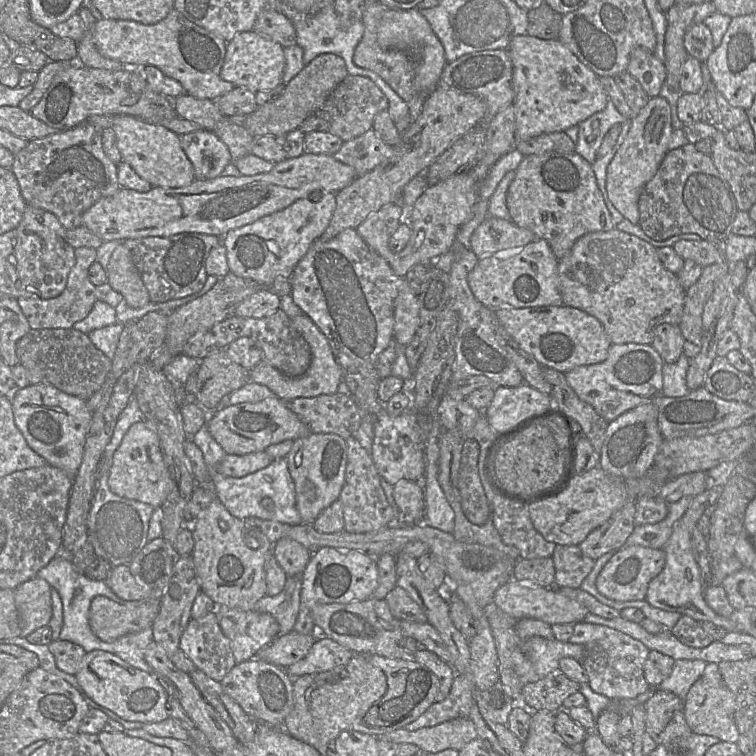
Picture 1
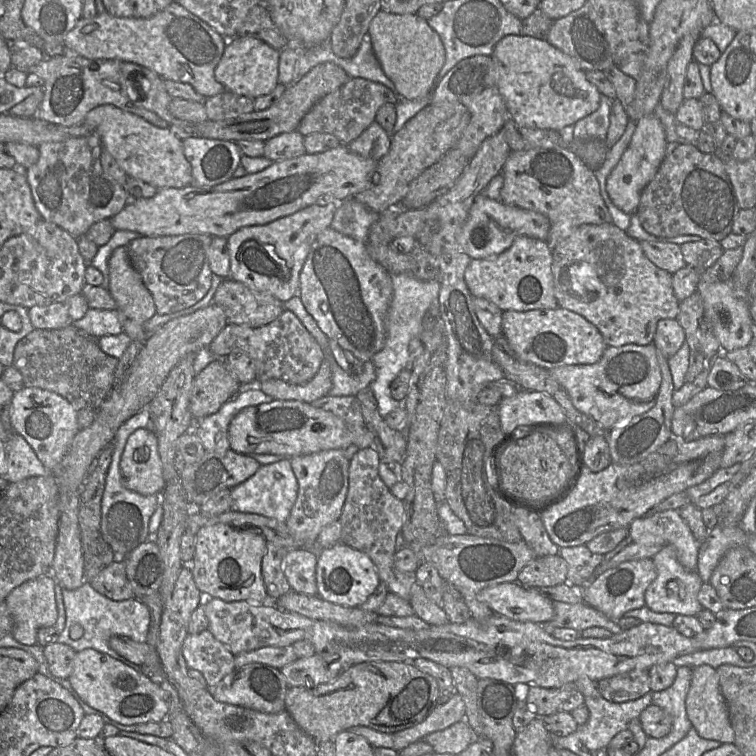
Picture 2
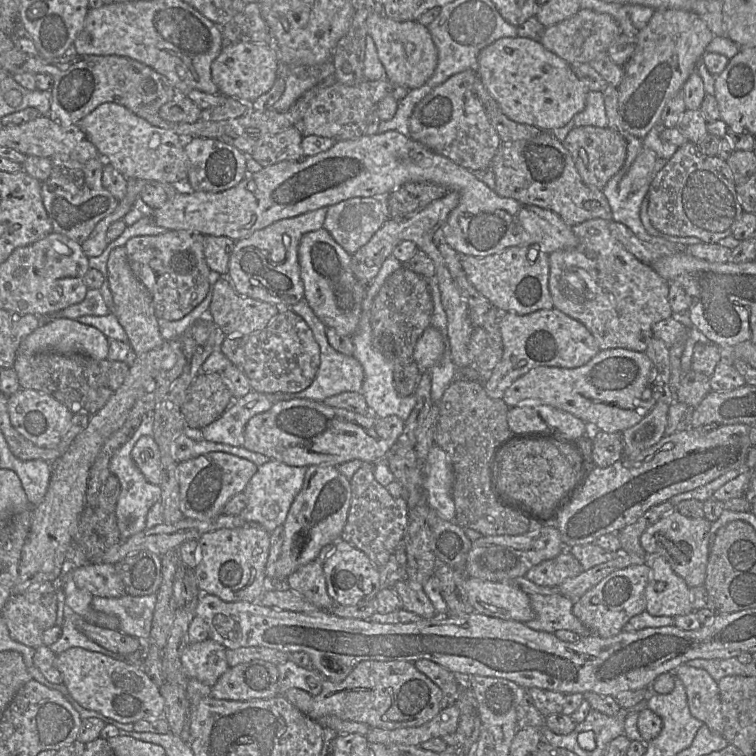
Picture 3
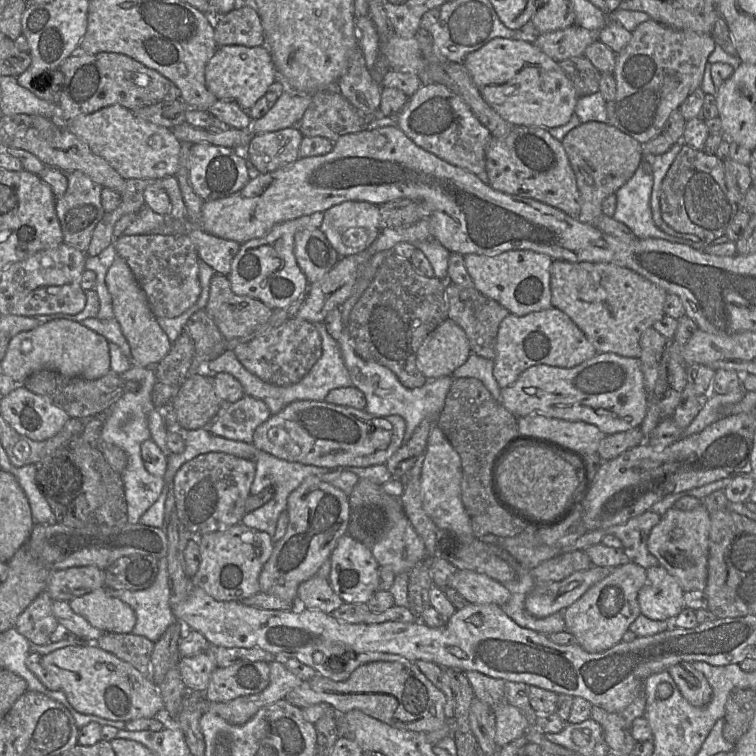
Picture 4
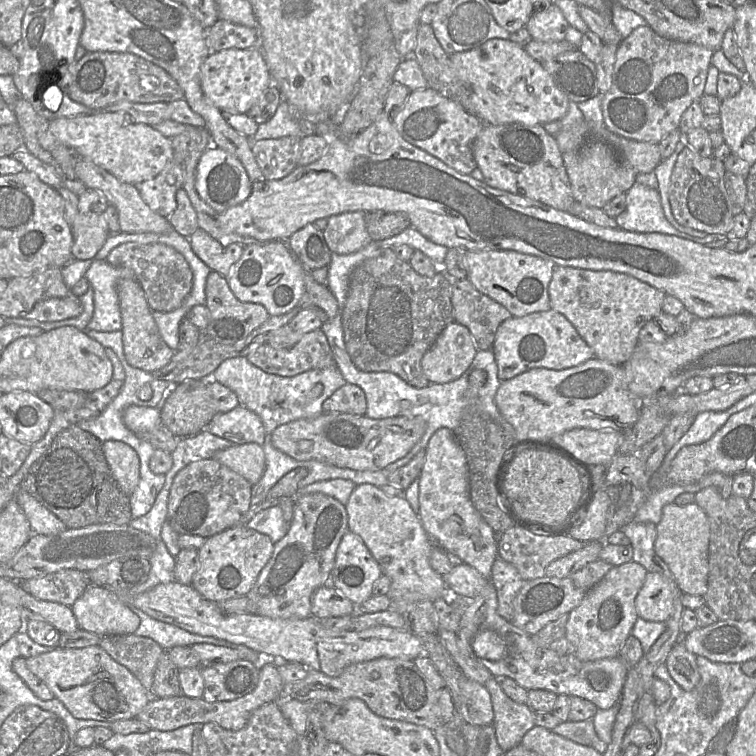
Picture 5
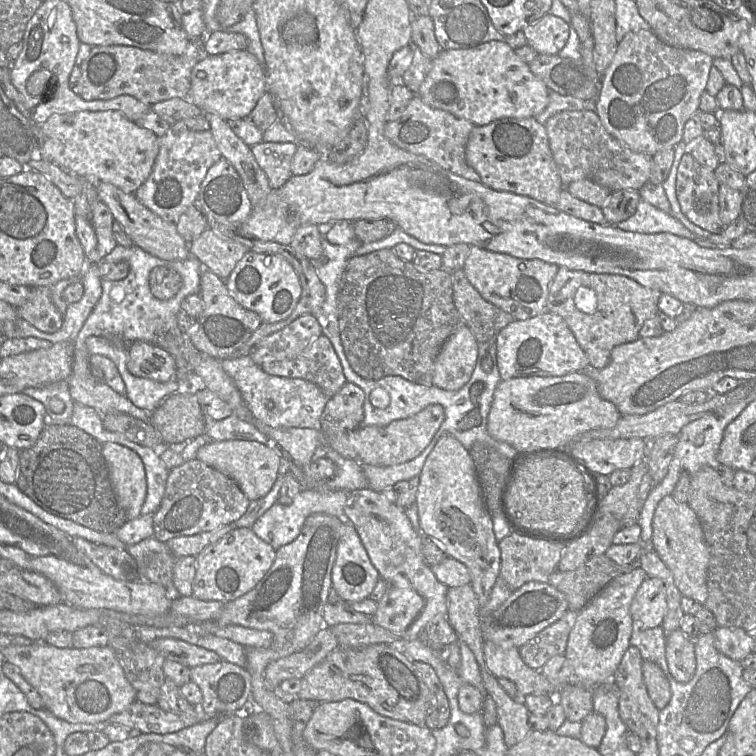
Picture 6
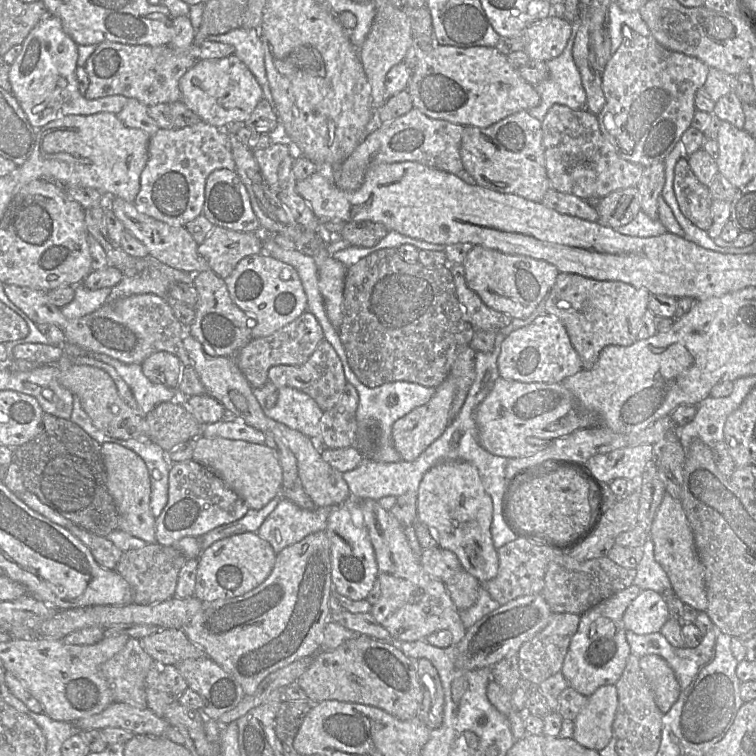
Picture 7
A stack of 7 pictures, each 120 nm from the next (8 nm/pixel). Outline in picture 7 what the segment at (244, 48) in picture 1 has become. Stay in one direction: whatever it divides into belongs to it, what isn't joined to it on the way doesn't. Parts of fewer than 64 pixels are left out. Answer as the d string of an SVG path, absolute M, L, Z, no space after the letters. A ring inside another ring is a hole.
M233 53L221 59L199 59L180 79L181 101L197 114L202 121L224 128L229 123L244 123L249 119L263 98L263 91L248 67Z

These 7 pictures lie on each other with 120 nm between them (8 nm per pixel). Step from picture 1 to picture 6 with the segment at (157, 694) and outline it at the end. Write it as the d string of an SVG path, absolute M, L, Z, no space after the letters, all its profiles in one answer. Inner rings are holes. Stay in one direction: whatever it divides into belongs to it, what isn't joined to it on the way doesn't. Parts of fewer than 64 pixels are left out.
M33 642L25 646L5 645L2 654L6 662L15 665L39 693L44 708L67 722L105 724L112 715L136 701L136 692L109 646L56 648L43 642Z

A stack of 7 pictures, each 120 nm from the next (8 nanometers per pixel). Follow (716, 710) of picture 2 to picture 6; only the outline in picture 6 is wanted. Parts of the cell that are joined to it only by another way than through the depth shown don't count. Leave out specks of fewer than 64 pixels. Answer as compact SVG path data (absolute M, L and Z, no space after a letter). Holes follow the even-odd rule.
M681 629L666 636L666 661L674 679L688 683L696 671L694 640L688 638Z

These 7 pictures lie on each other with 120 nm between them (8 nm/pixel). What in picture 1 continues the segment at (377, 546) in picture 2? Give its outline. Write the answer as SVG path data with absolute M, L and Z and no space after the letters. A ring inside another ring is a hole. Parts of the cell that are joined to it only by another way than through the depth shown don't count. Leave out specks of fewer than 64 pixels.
M355 436L345 440L347 443L347 466L339 497L343 508L344 530L351 533L366 533L387 526L399 527L401 524L396 520L397 510L387 500L371 453L360 445Z

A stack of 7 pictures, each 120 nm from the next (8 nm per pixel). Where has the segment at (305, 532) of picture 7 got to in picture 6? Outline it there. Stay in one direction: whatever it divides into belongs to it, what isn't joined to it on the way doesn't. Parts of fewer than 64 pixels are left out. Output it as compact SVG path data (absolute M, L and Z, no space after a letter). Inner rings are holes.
M302 489L290 505L278 502L264 512L251 526L253 532L262 540L269 543L275 550L295 540L300 534L306 519L316 513L328 514L338 518L344 517L344 507L348 497L344 490L318 491Z

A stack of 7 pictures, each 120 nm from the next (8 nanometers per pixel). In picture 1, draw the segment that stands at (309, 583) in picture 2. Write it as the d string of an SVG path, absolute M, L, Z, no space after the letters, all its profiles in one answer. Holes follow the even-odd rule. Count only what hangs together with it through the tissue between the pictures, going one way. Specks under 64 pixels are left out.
M288 537L275 542L272 553L287 576L302 576L313 554L301 543Z

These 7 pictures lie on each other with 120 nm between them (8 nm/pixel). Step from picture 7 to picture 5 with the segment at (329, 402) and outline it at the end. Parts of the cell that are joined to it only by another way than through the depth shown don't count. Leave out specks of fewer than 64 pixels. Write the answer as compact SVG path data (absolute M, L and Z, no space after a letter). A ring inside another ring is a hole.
M321 328L306 333L291 348L275 349L264 343L249 352L246 358L264 372L284 377L336 365L327 337Z

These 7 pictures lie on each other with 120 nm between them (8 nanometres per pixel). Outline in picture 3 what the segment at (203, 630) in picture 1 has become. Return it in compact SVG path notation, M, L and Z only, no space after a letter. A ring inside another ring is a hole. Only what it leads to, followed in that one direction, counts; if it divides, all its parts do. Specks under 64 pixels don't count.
M211 638L189 643L181 655L181 665L185 675L189 679L196 679L212 687L229 668L226 649Z

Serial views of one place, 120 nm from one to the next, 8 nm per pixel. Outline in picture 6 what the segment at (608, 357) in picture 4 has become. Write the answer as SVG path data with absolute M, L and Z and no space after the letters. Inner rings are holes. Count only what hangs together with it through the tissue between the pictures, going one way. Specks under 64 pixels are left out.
M583 371L559 377L529 376L502 380L494 392L487 431L497 441L515 448L515 453L570 445L590 430L613 428L622 415L603 399L595 381Z

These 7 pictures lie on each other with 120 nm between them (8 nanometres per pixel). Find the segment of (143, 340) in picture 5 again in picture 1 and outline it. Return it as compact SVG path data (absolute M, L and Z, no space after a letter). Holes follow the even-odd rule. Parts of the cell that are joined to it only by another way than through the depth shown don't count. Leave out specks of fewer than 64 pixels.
M124 243L114 250L107 275L107 282L124 297L128 306L138 309L150 302L147 288L132 260L130 250Z

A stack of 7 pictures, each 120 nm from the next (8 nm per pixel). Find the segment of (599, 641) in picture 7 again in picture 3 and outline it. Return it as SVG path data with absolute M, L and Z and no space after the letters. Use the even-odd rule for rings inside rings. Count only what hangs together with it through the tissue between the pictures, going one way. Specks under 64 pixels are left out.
M648 563L633 564L616 570L589 589L578 600L573 600L573 614L590 630L602 638L619 634L629 620L646 610L645 588L649 581Z

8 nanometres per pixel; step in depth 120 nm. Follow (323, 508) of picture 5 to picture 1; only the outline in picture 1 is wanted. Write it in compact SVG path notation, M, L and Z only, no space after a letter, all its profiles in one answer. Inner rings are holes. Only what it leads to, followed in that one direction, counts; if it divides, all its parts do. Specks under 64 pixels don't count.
M310 432L297 438L285 457L295 483L296 507L302 523L312 524L322 510L339 499L347 466L347 443L334 433Z

